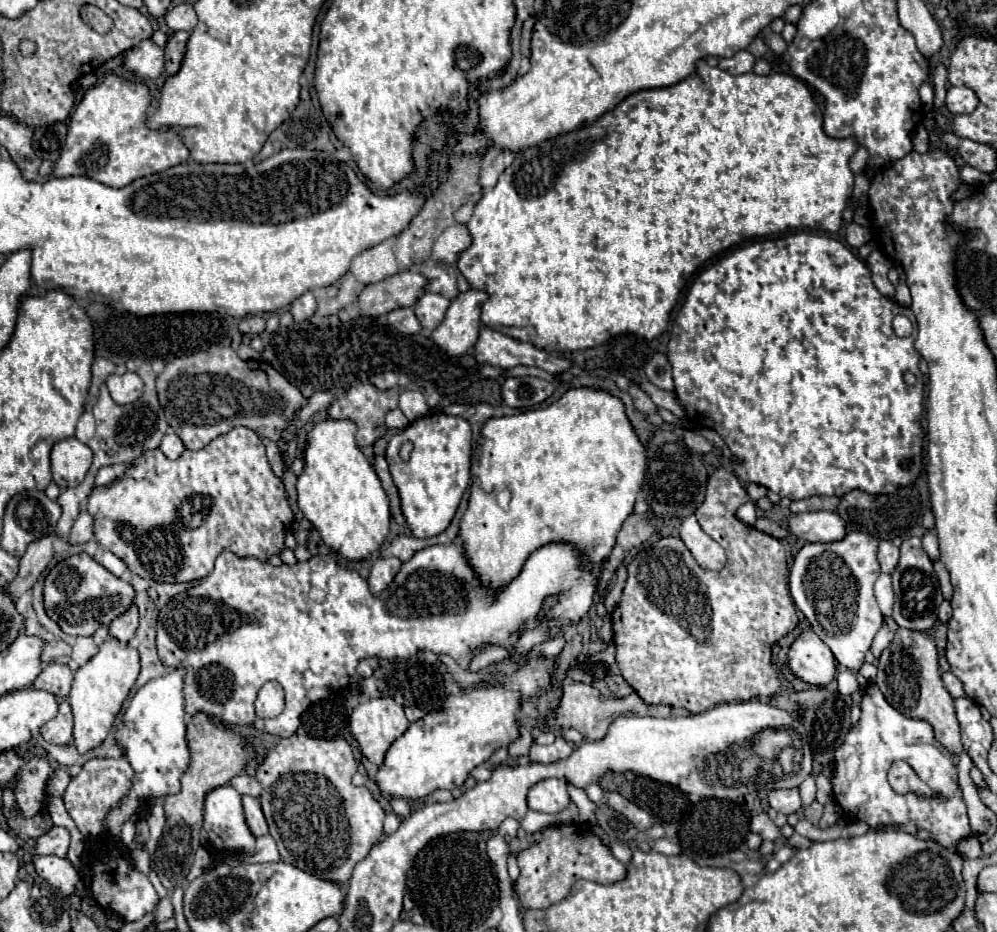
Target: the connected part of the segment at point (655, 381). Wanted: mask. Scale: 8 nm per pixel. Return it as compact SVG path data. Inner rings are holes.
M654 353L654 357L644 367L646 377L652 385L664 391L674 391L674 379L672 379L672 365L666 357L666 353Z

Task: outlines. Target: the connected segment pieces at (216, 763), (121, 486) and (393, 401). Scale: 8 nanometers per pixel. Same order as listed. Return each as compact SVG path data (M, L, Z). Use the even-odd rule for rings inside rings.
M196 713L196 717L192 717L192 721L188 723L186 737L188 737L192 761L188 765L188 773L184 773L182 777L180 793L164 799L166 825L154 857L156 873L166 889L174 889L182 885L192 867L194 853L200 845L200 829L204 821L206 795L222 785L228 785L234 777L242 775L250 757L256 753L248 739L244 739L240 733L232 733L214 725L212 721L208 721L208 717L204 717L204 713Z
M234 427L232 431L212 439L206 447L198 451L186 449L174 461L164 457L160 449L144 451L140 457L134 459L124 475L120 475L106 487L96 487L90 493L88 511L96 519L94 535L98 543L118 555L132 573L158 583L188 583L204 579L212 571L214 559L224 549L230 549L242 557L256 557L262 561L270 559L284 549L286 531L294 521L284 485L270 469L260 437L246 427ZM196 497L202 503L210 505L206 509L202 525L198 529L192 529L192 503L196 501Z
M364 383L350 385L348 393L328 407L328 415L332 419L352 419L358 425L358 445L372 445L388 431L384 417L398 407L398 393L398 389L380 391L374 385Z

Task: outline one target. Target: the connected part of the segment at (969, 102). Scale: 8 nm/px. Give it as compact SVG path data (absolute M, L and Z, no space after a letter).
M950 87L946 93L946 109L952 115L972 113L978 107L978 97L968 87Z

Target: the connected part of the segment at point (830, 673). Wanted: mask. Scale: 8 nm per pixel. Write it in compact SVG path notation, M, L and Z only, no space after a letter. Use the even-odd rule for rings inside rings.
M812 629L802 631L790 645L788 667L798 679L816 687L824 687L836 677L836 659Z

